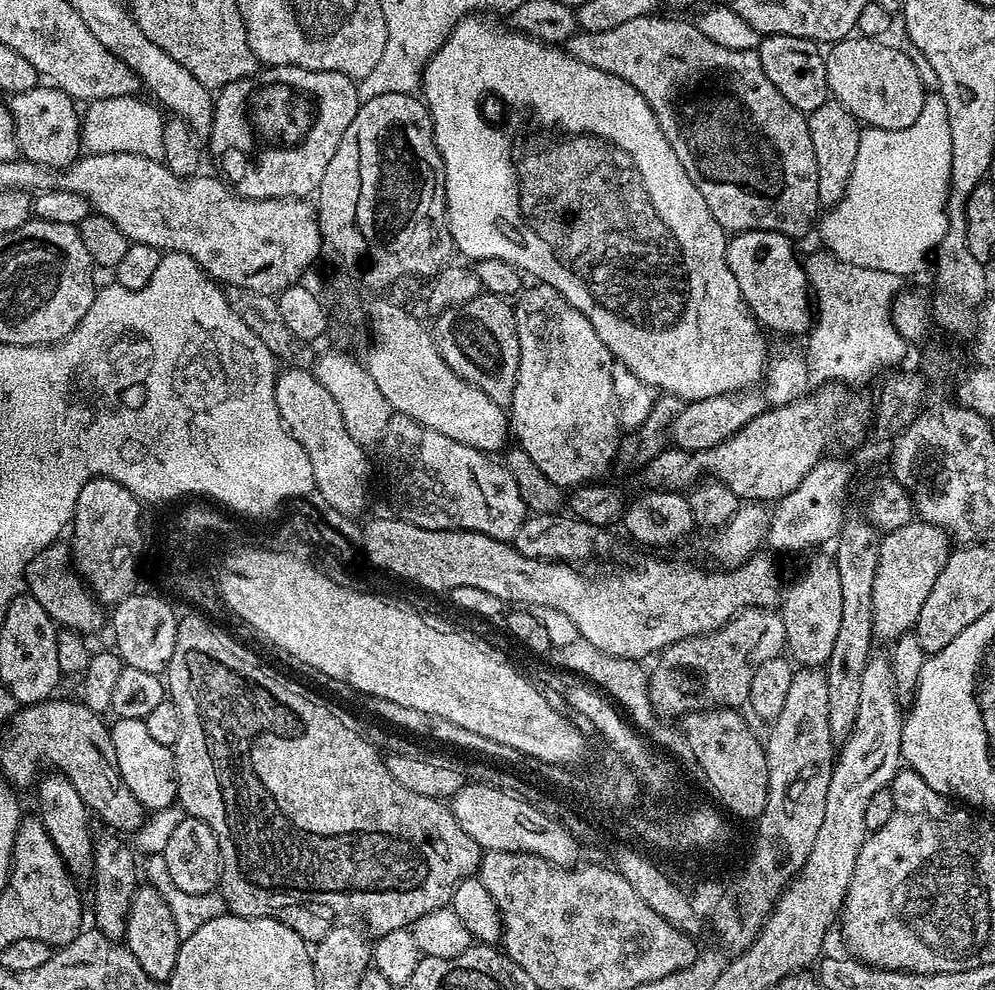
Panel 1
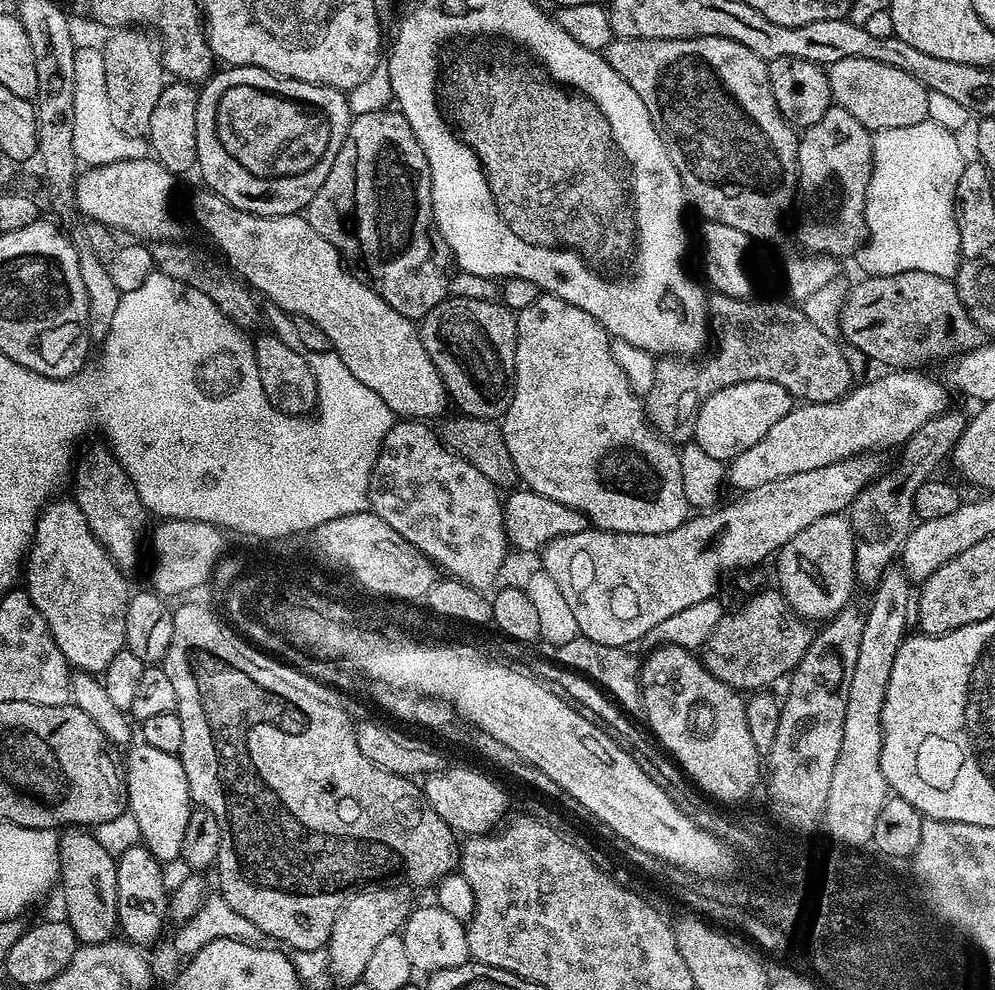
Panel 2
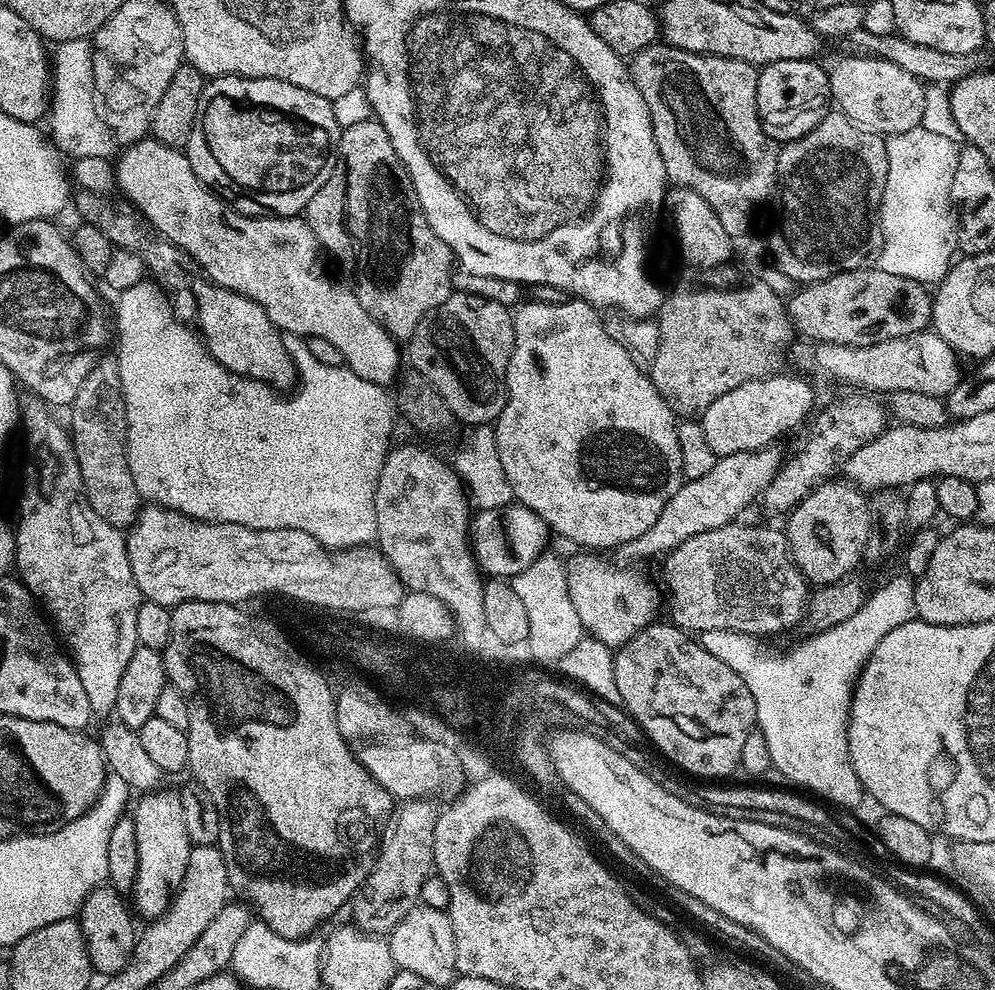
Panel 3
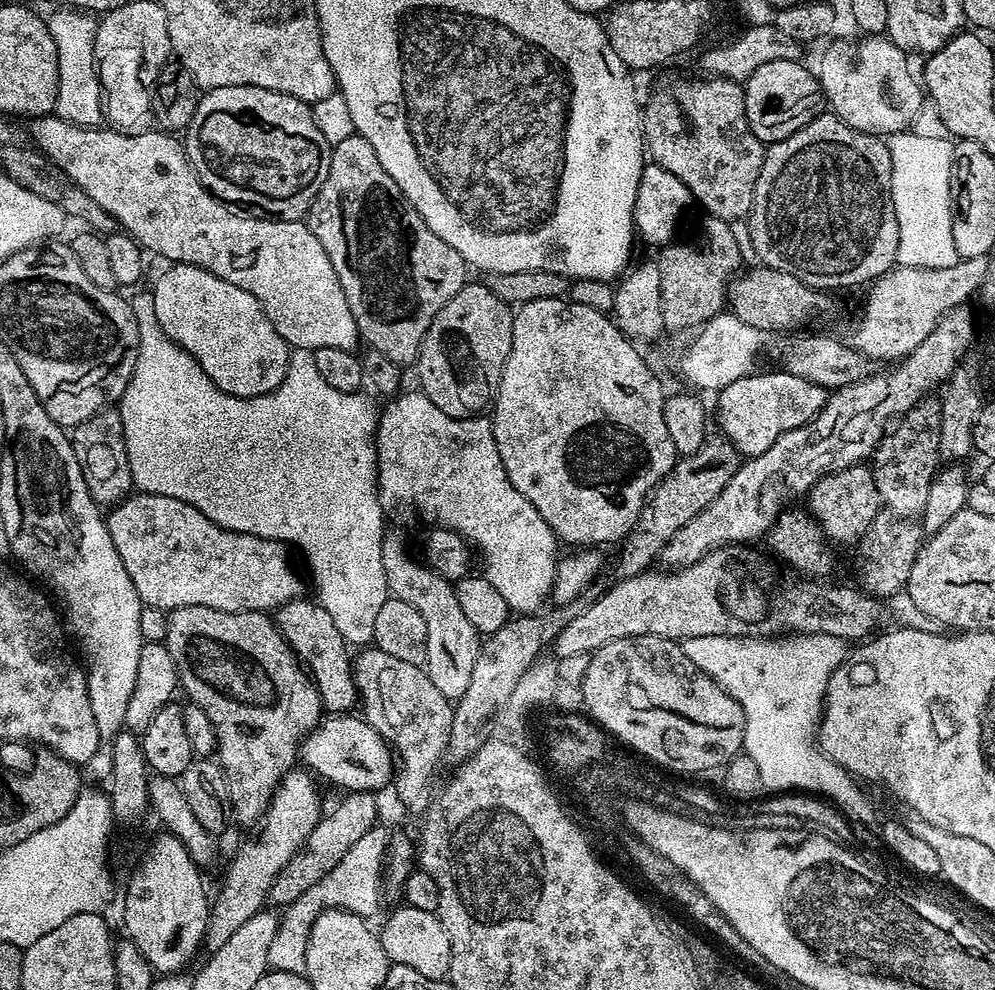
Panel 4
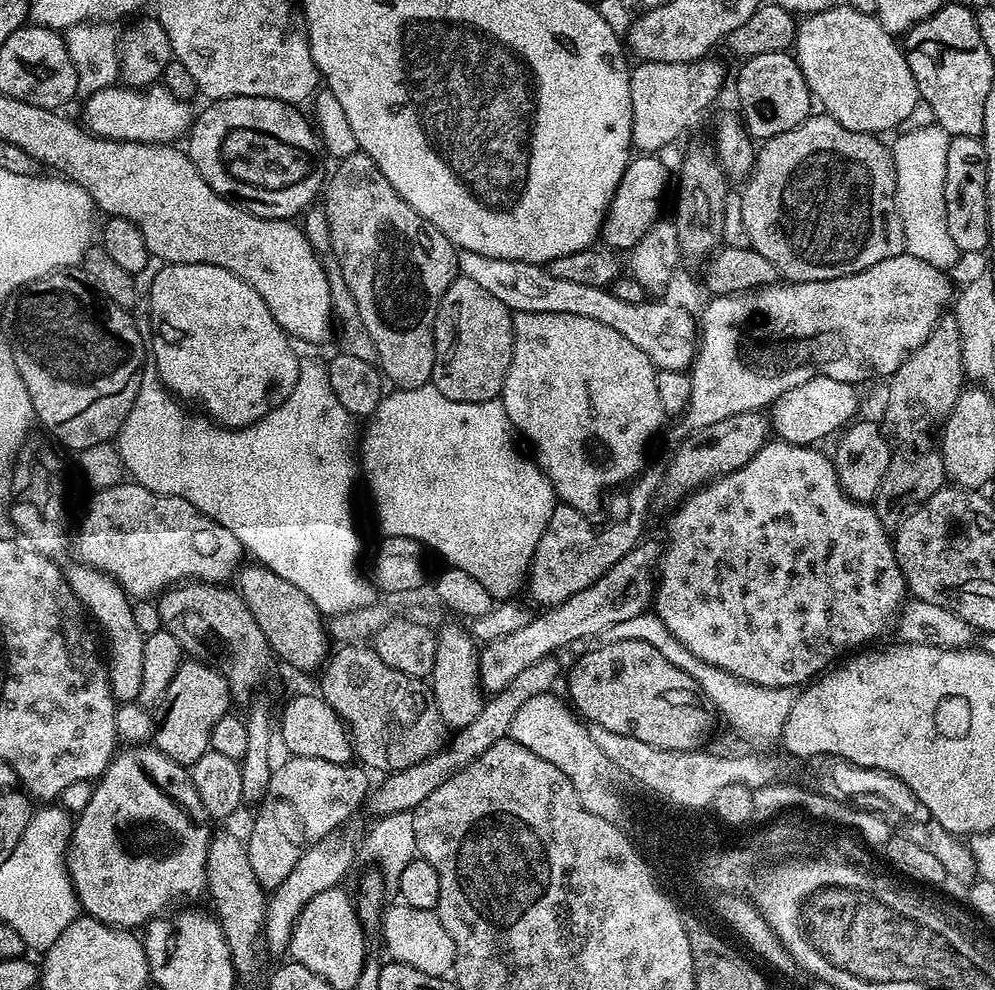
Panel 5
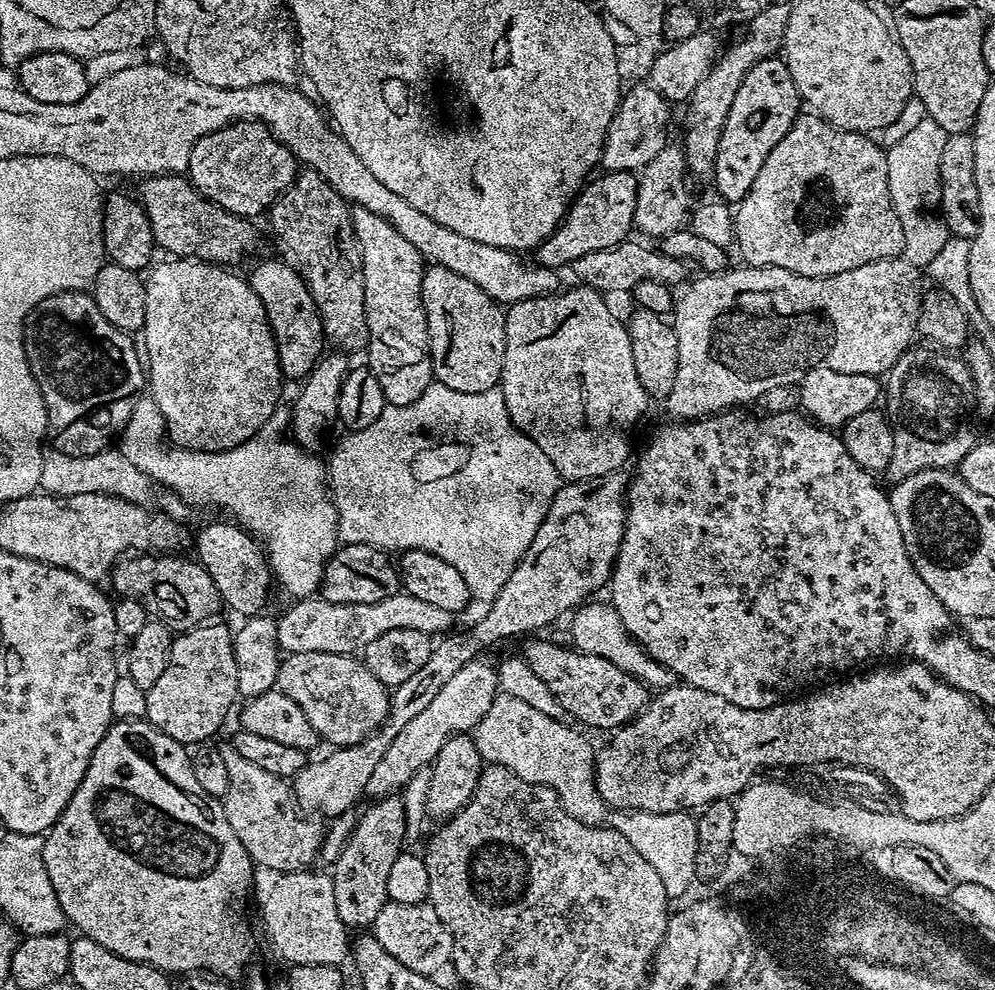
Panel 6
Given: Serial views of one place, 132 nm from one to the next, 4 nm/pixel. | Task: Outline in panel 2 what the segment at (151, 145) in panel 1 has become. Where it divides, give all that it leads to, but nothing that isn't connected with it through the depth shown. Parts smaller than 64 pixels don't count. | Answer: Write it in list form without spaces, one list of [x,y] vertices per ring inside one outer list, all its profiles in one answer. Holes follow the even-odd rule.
[[[77,47],[74,54],[74,154],[84,166],[97,163],[96,152],[106,164],[119,160],[143,160],[150,152],[143,135],[129,134],[120,127],[106,94],[105,78],[103,51],[99,47]]]

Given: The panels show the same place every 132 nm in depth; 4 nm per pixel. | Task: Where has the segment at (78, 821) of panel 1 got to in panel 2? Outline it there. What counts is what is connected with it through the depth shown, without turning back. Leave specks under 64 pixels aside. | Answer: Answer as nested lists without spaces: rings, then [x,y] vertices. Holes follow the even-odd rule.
[[[68,830],[59,837],[60,878],[58,892],[64,895],[64,912],[80,944],[105,944],[117,935],[118,874],[116,856],[107,852],[88,830]]]

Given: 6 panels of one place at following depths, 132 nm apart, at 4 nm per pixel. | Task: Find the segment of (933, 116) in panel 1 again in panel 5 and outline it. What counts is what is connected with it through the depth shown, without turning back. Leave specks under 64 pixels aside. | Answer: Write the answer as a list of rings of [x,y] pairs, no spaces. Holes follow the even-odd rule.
[[[934,123],[930,126],[922,126],[922,130],[900,132],[897,137],[896,141],[891,141],[890,147],[896,171],[896,205],[898,214],[902,218],[905,253],[920,258],[936,268],[951,270],[950,268],[962,260],[962,254],[958,246],[954,246],[950,238],[950,230],[946,230],[946,150],[949,134],[941,124]]]

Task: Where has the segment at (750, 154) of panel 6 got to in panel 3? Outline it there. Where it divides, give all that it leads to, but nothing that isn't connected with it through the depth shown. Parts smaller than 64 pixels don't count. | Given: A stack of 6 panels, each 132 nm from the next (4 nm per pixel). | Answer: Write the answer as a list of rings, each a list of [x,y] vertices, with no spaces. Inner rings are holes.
[[[815,59],[791,60],[765,64],[759,69],[756,87],[758,118],[771,140],[787,142],[802,138],[828,115],[832,100],[829,73],[825,69],[823,72],[816,63]]]

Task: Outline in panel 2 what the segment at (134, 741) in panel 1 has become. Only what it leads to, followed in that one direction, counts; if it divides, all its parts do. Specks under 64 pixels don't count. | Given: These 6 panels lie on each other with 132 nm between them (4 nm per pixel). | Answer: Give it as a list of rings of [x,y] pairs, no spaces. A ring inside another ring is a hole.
[[[143,742],[133,743],[127,752],[126,808],[138,822],[140,839],[156,861],[179,861],[182,834],[186,834],[186,822],[190,822],[194,807],[179,755],[154,750],[154,746]]]

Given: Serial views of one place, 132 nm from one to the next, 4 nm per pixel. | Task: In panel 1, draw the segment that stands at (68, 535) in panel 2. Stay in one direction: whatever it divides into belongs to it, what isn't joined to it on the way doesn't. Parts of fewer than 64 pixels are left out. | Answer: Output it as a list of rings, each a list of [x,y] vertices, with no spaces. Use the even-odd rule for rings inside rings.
[[[57,542],[46,546],[46,550],[42,550],[28,563],[26,588],[31,596],[38,598],[42,610],[46,610],[46,614],[50,614],[52,621],[61,629],[69,628],[81,634],[89,634],[88,632],[98,631],[103,624],[105,627],[105,609],[85,583],[83,576],[77,572],[76,565],[73,564],[72,549],[67,543]]]

